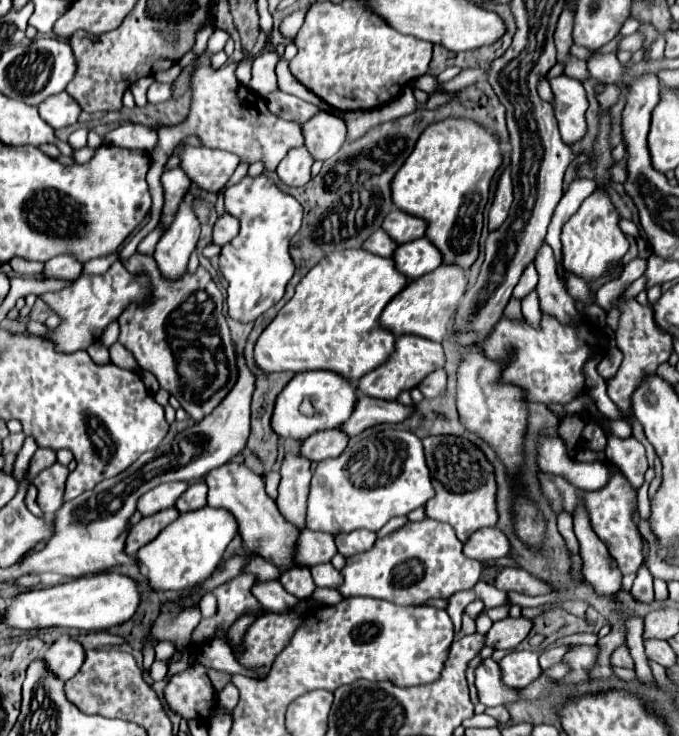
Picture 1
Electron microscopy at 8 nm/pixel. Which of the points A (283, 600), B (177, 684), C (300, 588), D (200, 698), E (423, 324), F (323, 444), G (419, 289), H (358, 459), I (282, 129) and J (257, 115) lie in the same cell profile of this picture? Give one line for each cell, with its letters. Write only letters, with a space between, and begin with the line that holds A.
A
B D
C
E G
F
H
I J

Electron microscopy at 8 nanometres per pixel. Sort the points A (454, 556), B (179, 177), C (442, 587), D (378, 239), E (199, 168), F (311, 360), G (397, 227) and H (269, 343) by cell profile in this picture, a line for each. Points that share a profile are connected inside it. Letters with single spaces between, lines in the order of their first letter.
A C
B
D
E
F H
G

